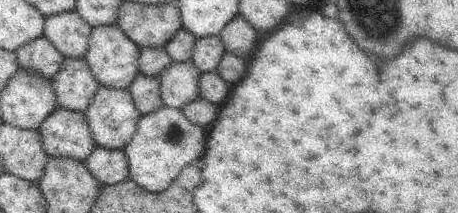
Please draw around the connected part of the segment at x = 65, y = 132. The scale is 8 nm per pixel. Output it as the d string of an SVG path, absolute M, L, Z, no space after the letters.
M57 107L39 127L42 149L49 157L85 159L95 148L86 113Z

